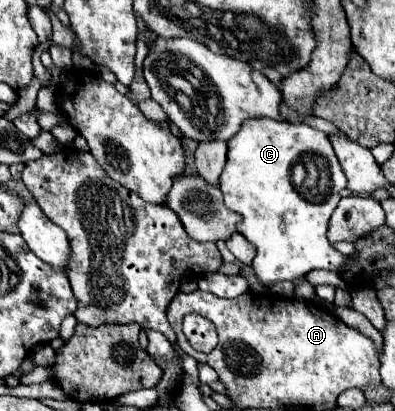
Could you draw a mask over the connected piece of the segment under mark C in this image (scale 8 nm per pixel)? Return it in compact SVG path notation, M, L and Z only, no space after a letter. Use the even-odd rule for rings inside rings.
M249 119L243 123L239 133L227 141L227 165L221 173L219 189L223 191L225 207L241 215L237 231L257 247L253 269L265 287L271 287L277 281L285 279L293 281L301 275L307 275L313 269L329 269L329 271L345 269L347 257L341 255L335 247L331 247L331 243L327 241L329 217L335 211L345 185L347 179L341 173L341 165L329 143L329 137L323 131L309 127L307 123ZM297 163L303 163L307 169L305 181L301 181L299 185L291 181L293 167Z

